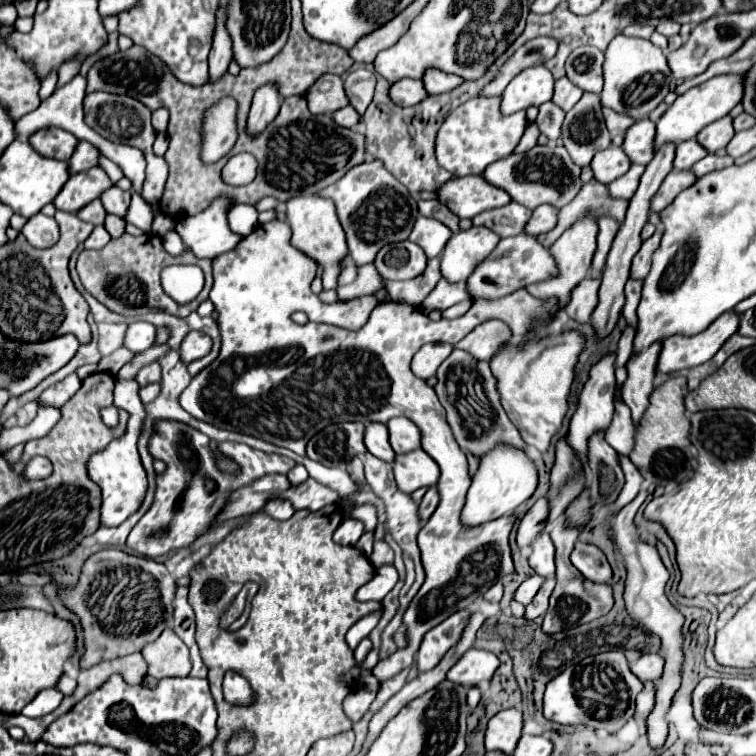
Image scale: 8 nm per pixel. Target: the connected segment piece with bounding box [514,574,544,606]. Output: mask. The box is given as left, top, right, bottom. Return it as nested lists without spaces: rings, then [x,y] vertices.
[[[536,574],[530,576],[530,578],[526,578],[526,580],[518,586],[518,590],[516,590],[516,594],[514,594],[514,600],[518,600],[518,602],[524,604],[524,606],[530,604],[542,584],[544,584],[544,578],[540,578],[540,576],[536,576]]]

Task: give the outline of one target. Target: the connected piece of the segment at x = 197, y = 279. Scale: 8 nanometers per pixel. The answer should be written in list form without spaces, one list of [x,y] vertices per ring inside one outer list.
[[[166,266],[160,278],[164,292],[178,304],[192,302],[204,288],[204,274],[200,266]]]

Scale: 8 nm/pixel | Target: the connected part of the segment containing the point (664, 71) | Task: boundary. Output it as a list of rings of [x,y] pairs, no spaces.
[[[618,34],[604,52],[604,88],[600,102],[618,114],[642,120],[666,98],[670,92],[670,82],[672,72],[666,64],[664,52],[658,46],[654,46],[650,40]]]

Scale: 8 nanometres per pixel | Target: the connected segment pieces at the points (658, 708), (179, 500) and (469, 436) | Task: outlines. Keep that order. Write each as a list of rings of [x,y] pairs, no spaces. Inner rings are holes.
[[[642,490],[636,500],[632,500],[628,506],[624,506],[618,516],[612,522],[612,536],[614,536],[614,548],[618,550],[618,554],[624,558],[626,570],[628,570],[628,580],[626,580],[626,592],[624,592],[624,600],[626,600],[626,608],[628,614],[640,622],[646,630],[650,630],[652,634],[658,634],[662,640],[662,654],[666,660],[664,666],[664,674],[660,684],[656,686],[656,706],[650,712],[646,724],[648,724],[648,740],[652,748],[662,748],[666,742],[666,734],[668,734],[668,724],[664,720],[666,712],[670,710],[670,702],[674,692],[680,688],[680,668],[682,668],[682,622],[684,616],[670,604],[670,600],[664,594],[666,582],[668,582],[668,570],[664,568],[658,552],[654,546],[644,544],[642,540],[638,540],[636,536],[636,526],[634,526],[634,514],[638,510],[638,506],[644,502],[646,498],[646,490]]]
[[[184,422],[154,424],[152,436],[148,440],[148,452],[152,454],[152,458],[162,460],[166,464],[166,470],[162,472],[162,476],[156,478],[156,492],[150,510],[138,520],[138,524],[132,528],[126,540],[126,544],[132,550],[148,558],[158,558],[168,554],[170,550],[190,546],[198,534],[206,532],[212,526],[216,514],[224,508],[226,498],[232,490],[246,486],[264,474],[276,474],[278,468],[286,468],[284,472],[288,472],[288,468],[296,466],[296,462],[286,456],[252,450],[246,444],[220,442],[218,446],[220,454],[228,454],[232,462],[240,464],[240,474],[236,474],[236,478],[228,478],[228,474],[220,474],[220,470],[216,470],[216,458],[212,458],[208,438],[196,428],[184,426]],[[162,528],[166,528],[164,536],[150,538],[152,532]]]
[[[454,350],[440,364],[436,378],[438,384],[434,390],[446,410],[448,426],[452,428],[452,434],[464,454],[474,454],[476,458],[482,458],[484,454],[488,454],[488,450],[494,450],[498,444],[516,446],[518,450],[526,452],[526,444],[520,438],[520,432],[510,422],[500,404],[496,378],[492,376],[488,362],[474,362],[474,358],[468,352]]]

